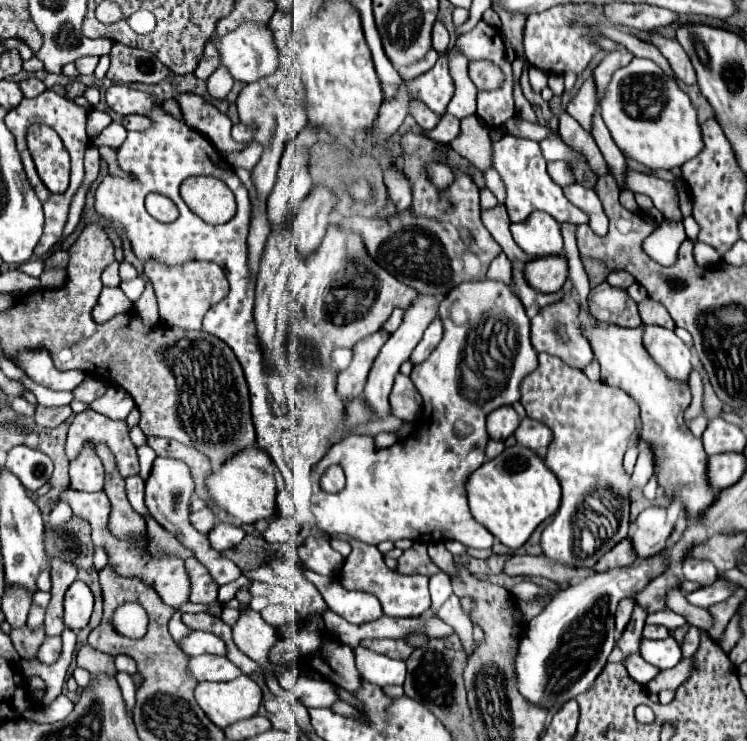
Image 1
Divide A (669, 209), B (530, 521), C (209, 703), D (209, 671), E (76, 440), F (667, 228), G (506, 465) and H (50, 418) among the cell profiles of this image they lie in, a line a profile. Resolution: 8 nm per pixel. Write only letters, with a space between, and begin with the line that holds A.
A
B G
C
D
E
F
H

